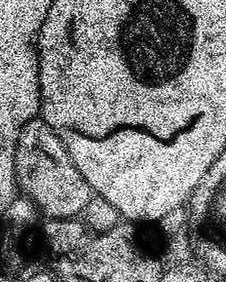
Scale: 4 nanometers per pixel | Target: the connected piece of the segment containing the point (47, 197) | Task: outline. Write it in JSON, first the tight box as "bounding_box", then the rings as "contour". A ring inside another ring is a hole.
{"bounding_box":[16,118,93,220],"contour":[[[42,118],[26,122],[16,143],[16,183],[19,191],[36,205],[45,217],[53,220],[70,220],[79,217],[93,198],[92,187],[78,174],[78,166],[66,154],[66,146],[50,130]]]}

